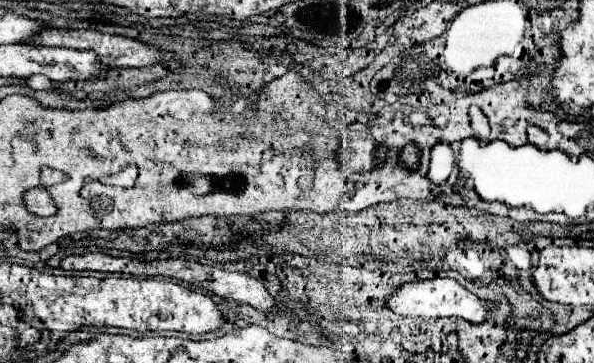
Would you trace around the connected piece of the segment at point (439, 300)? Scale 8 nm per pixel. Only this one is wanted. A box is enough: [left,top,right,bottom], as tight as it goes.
[386,279,488,323]

